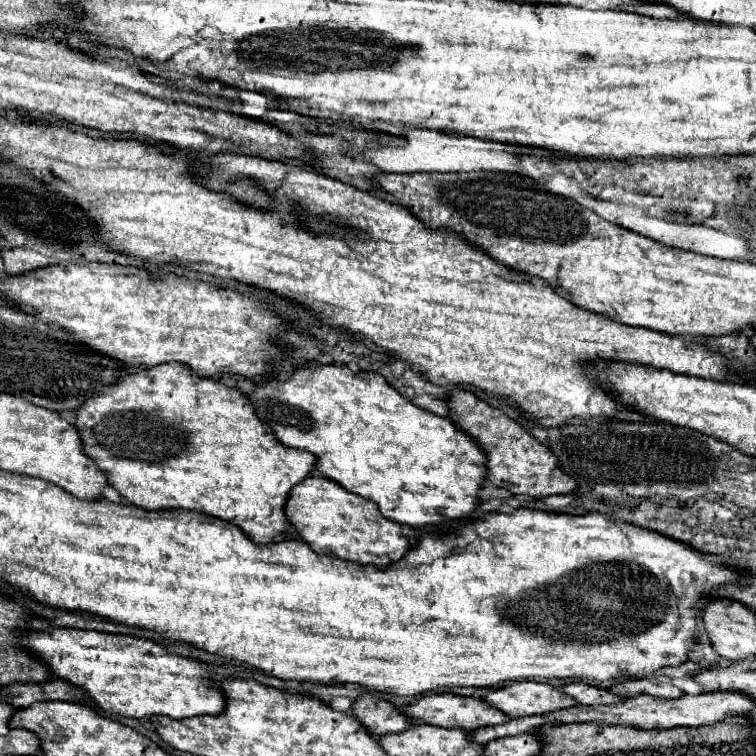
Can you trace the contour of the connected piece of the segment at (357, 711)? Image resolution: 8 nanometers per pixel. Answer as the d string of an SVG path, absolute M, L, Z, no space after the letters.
M364 691L352 705L352 713L372 737L386 733L400 733L410 727L410 721L388 701Z

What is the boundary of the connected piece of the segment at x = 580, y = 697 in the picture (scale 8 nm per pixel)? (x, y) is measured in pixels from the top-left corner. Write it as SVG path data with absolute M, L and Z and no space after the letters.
M568 683L568 685L562 685L560 689L572 699L576 699L580 705L608 705L618 701L618 697L612 695L610 691L598 689L586 683Z

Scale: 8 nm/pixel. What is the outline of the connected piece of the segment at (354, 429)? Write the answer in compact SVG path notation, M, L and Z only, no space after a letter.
M304 363L298 365L292 371L292 377L288 381L266 381L266 383L258 383L254 393L246 393L248 401L252 403L256 415L260 421L264 421L272 431L274 437L284 445L284 447L296 447L296 449L304 449L308 453L312 453L316 457L316 469L336 481L338 485L342 485L346 491L352 491L364 499L370 499L378 505L380 513L396 523L406 523L410 527L424 527L424 525L432 525L432 523L442 523L442 521L452 521L452 519L462 519L466 515L470 515L474 511L474 507L478 505L476 493L480 489L480 483L484 481L484 471L486 471L486 459L484 453L480 451L480 447L476 447L474 439L462 435L452 421L448 421L446 417L438 417L432 415L420 407L416 407L414 403L406 401L394 387L390 387L386 383L386 379L378 373L368 373L368 371L358 371L356 375L342 365L314 365L314 363Z

